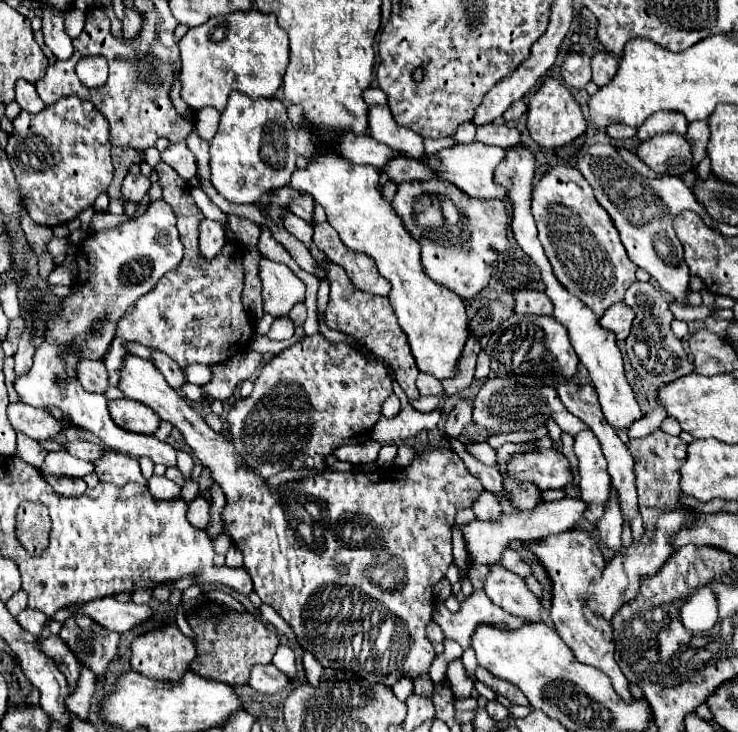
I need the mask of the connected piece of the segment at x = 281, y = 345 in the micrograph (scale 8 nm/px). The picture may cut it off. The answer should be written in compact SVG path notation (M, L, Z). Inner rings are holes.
M255 335L251 338L251 342L249 342L249 348L260 352L262 354L268 353L272 356L279 354L286 348L289 348L293 344L302 340L306 335L302 337L292 336L290 339L282 340L282 341L273 341L265 336Z

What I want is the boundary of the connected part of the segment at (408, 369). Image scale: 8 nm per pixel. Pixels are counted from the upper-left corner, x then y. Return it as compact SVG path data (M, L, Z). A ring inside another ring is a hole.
M321 262L319 268L323 268L325 278L329 282L329 304L325 310L325 318L327 318L327 326L331 330L339 330L345 332L349 336L353 336L359 344L363 344L369 352L385 358L387 362L391 362L397 382L403 388L403 392L411 398L417 400L419 398L419 390L415 386L415 378L419 374L413 354L409 350L405 332L401 330L401 326L397 324L397 318L393 314L393 308L389 306L389 300L385 296L373 296L373 294L365 294L361 290L357 290L353 286L353 282L347 278L345 270L341 270L341 266L333 264L333 262Z

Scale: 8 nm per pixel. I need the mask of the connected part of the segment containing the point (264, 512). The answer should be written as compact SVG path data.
M129 354L123 362L123 370L121 370L121 384L119 388L123 390L125 398L137 400L145 406L149 406L153 412L159 414L161 420L171 422L185 438L185 442L191 446L191 450L195 452L197 460L207 466L213 474L213 480L221 486L227 504L221 512L221 518L225 522L225 528L229 530L233 544L243 552L243 566L249 570L253 584L255 584L255 592L257 596L275 608L275 612L291 626L291 630L297 636L297 642L301 644L303 650L311 652L323 668L337 668L337 670L349 670L351 674L355 674L357 678L365 680L365 682L377 682L383 686L393 686L397 682L397 678L409 676L409 678L417 678L421 674L429 672L429 666L435 658L435 650L433 644L427 640L425 636L425 626L431 620L433 614L433 586L445 578L447 568L453 562L453 554L451 554L451 524L455 522L455 512L459 508L471 508L471 504L477 500L477 494L481 494L483 486L481 482L469 474L469 470L465 468L463 460L449 448L435 448L429 452L421 452L415 456L415 460L407 466L407 468L385 468L385 470L373 470L367 474L355 474L355 472L323 472L319 476L311 476L299 482L287 482L281 484L277 488L269 488L265 484L265 480L253 470L247 468L241 460L241 456L237 454L235 446L231 440L227 440L221 432L213 432L207 422L197 414L197 410L193 406L189 406L181 396L177 396L177 392L165 382L165 378L161 378L161 372L153 366L153 362L147 362L143 358L137 358L133 354Z

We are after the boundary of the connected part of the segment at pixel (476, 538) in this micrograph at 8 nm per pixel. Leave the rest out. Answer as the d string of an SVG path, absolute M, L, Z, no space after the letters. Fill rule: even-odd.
M563 498L559 502L543 502L541 506L529 512L501 514L493 520L473 520L469 524L459 526L459 530L463 532L463 542L473 564L495 564L501 560L501 552L513 540L539 540L549 534L561 534L565 530L571 530L577 522L585 520L583 514L585 502L581 498Z

